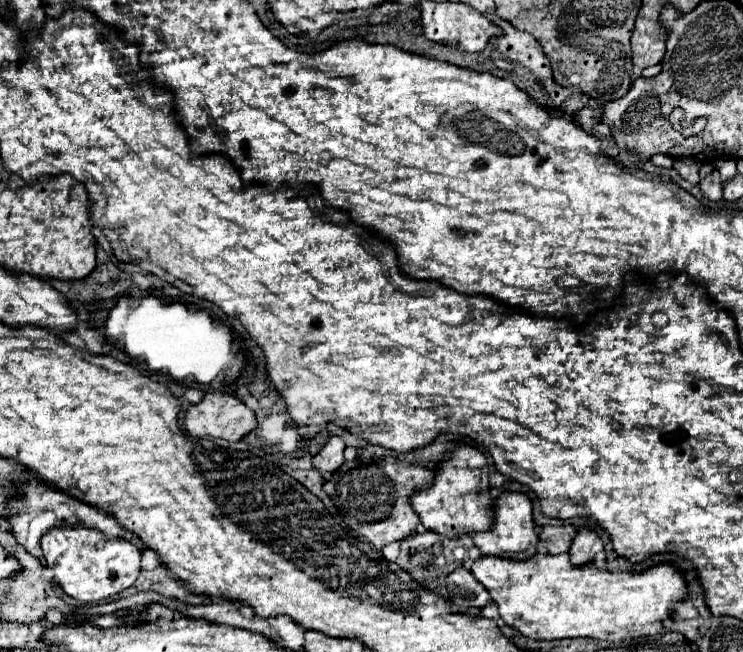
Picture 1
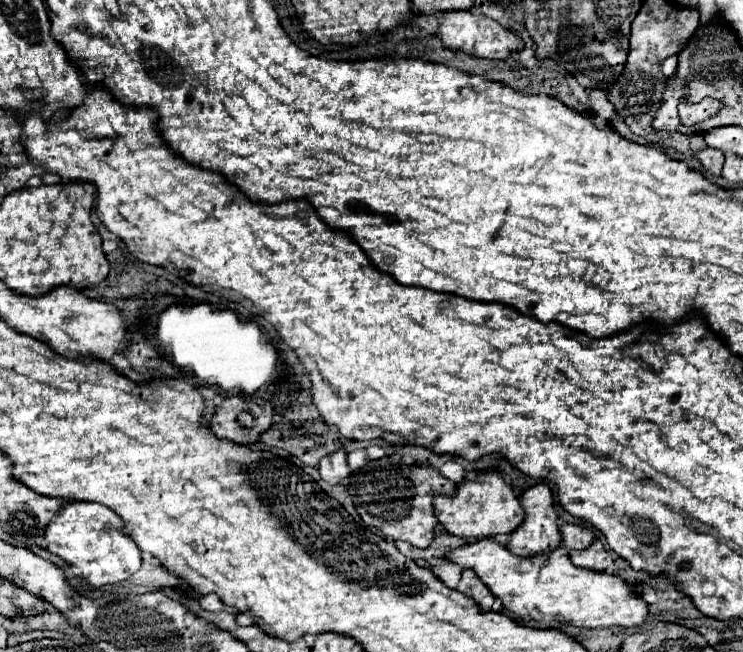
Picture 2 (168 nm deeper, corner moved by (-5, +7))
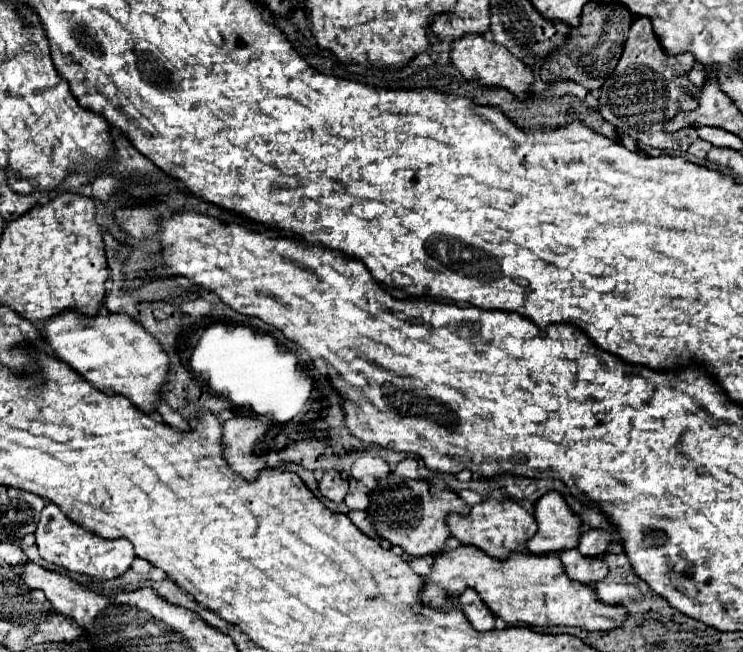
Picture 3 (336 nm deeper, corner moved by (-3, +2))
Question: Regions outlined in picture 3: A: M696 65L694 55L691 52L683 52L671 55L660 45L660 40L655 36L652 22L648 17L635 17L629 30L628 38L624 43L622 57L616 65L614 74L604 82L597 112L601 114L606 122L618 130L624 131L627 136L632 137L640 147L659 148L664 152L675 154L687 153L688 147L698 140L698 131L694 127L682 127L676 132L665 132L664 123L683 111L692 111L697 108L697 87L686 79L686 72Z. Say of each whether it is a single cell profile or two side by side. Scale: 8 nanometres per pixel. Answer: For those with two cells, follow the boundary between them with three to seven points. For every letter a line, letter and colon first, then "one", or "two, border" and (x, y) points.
A: one

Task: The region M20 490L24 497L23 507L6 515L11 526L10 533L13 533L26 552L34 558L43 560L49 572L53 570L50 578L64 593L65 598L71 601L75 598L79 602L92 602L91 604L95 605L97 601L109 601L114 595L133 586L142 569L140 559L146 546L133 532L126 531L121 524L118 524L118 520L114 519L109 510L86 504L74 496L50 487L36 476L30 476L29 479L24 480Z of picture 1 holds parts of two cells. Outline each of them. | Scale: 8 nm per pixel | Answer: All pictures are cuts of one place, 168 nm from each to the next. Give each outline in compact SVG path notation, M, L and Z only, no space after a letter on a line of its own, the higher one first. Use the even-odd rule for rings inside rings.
M30 476L29 479L24 480L20 490L24 497L23 507L14 513L9 513L9 515L6 515L6 518L11 526L10 533L13 533L19 545L26 552L33 555L34 558L42 560L41 537L55 527L84 526L85 528L97 529L102 532L102 535L109 537L109 539L128 539L128 541L132 541L136 548L139 548L141 551L146 550L145 543L142 543L133 532L126 531L121 524L118 524L118 520L114 519L114 516L107 509L103 510L101 507L86 504L86 502L74 498L74 496L50 487L50 485L40 481L36 476Z
M84 526L53 528L41 537L43 563L49 572L50 578L57 588L64 593L65 598L79 602L111 600L111 598L133 586L141 571L140 559L142 551L136 548L128 539L115 539L102 535L97 529Z

